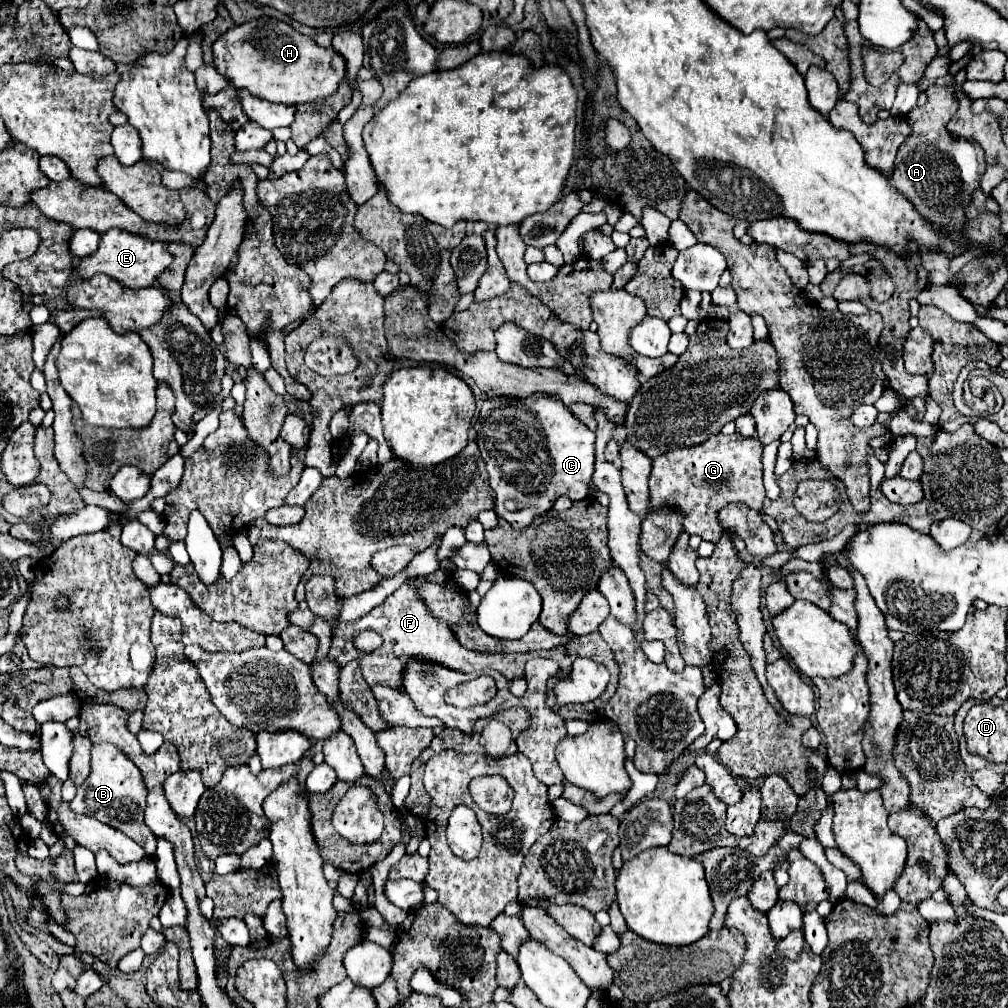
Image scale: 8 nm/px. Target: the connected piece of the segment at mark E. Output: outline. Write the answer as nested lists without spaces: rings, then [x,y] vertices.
[[[112,228],[102,234],[100,248],[78,264],[78,274],[80,278],[92,278],[94,274],[106,274],[110,278],[116,278],[120,284],[128,288],[148,288],[170,266],[170,262],[172,262],[172,254],[168,254],[164,242],[150,240],[146,236],[136,236],[120,228]]]

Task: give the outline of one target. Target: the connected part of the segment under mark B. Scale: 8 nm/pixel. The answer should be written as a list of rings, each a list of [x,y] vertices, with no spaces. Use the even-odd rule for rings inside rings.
[[[112,744],[92,746],[92,760],[90,760],[90,776],[78,786],[76,798],[70,802],[70,808],[76,814],[92,816],[120,832],[124,832],[128,838],[136,840],[148,856],[156,850],[156,836],[150,832],[150,828],[144,824],[144,806],[146,806],[146,786],[142,782],[142,774],[136,768],[136,764],[122,752],[116,750]]]

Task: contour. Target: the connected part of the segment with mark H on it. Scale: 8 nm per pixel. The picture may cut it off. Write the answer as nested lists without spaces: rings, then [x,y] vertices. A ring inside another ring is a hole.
[[[268,16],[234,24],[212,46],[214,68],[228,78],[236,90],[248,90],[268,102],[304,104],[328,98],[346,78],[346,62],[334,48],[320,48],[314,38],[296,32],[290,24]]]

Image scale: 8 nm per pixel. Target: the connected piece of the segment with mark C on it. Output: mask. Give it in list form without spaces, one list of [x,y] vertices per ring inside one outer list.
[[[542,394],[524,400],[504,396],[488,398],[480,408],[474,434],[480,454],[486,462],[490,486],[494,490],[494,510],[500,518],[508,520],[514,530],[528,528],[530,522],[536,516],[548,512],[560,496],[568,496],[572,500],[584,500],[588,496],[588,484],[594,474],[596,434],[578,418],[574,418],[572,412],[560,402],[560,398],[548,398]]]

